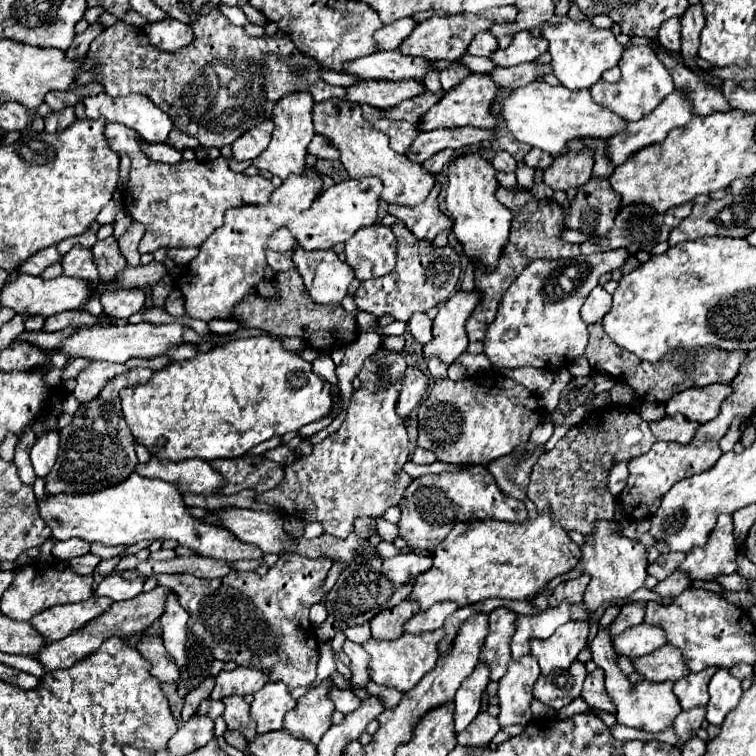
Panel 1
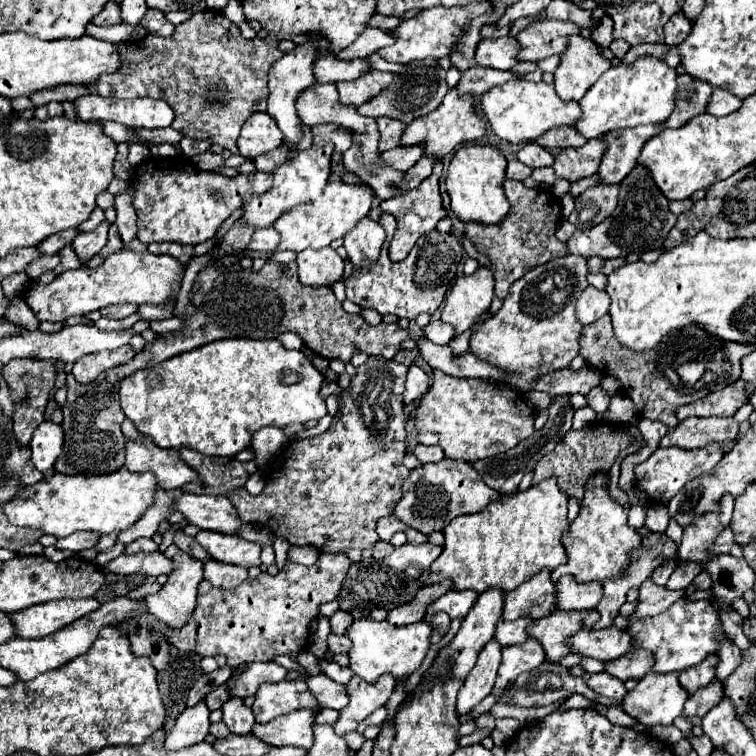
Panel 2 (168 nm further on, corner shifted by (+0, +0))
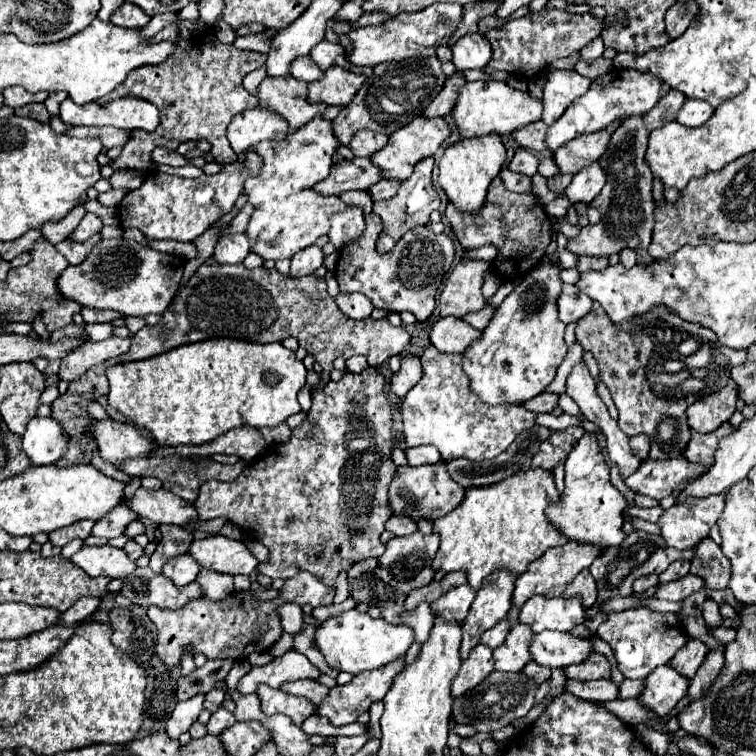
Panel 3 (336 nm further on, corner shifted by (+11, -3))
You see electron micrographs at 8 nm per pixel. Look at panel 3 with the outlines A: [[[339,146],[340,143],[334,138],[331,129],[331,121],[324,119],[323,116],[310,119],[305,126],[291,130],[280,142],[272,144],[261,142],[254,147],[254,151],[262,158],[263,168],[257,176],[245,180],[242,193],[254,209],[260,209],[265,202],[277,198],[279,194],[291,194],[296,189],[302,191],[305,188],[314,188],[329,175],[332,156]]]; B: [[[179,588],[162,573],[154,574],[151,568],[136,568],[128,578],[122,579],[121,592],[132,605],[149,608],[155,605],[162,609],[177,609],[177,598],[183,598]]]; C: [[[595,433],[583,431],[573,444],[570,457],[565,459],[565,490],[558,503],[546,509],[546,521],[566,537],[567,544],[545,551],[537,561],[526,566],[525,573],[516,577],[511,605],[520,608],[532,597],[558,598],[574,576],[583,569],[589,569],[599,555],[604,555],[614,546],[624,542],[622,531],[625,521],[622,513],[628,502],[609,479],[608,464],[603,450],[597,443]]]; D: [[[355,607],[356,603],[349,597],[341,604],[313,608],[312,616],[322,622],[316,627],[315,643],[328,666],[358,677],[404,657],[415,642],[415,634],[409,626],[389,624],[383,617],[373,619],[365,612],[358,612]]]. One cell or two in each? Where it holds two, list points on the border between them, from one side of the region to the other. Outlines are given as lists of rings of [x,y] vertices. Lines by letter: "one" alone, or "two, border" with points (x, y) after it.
A: one
B: one
C: two, border (567, 541), (572, 540), (575, 543), (594, 545), (600, 554)
D: two, border (354, 609), (347, 609), (332, 615), (322, 622)

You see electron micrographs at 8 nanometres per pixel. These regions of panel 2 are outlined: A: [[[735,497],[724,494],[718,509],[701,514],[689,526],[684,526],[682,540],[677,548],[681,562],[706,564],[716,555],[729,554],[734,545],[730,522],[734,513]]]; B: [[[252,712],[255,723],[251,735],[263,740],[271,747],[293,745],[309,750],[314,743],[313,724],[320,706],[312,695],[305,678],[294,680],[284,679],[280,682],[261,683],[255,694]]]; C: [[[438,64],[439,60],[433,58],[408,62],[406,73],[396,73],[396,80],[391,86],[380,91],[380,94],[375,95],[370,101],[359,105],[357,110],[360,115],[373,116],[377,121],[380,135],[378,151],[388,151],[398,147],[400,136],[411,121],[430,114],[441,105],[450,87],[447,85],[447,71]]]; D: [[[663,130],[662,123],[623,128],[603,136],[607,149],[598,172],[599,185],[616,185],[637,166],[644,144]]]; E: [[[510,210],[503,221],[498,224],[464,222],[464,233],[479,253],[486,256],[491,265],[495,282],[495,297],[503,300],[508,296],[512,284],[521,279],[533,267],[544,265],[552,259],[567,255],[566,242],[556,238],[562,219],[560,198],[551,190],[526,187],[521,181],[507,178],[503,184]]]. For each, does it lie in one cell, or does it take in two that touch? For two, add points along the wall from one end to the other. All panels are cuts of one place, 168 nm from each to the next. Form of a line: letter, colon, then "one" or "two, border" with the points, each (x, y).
A: two, border (728, 526), (724, 527), (717, 534), (709, 548), (709, 551), (714, 556)
B: two, border (317, 710), (297, 708), (266, 722), (255, 722)
C: two, border (375, 119), (388, 116), (398, 119), (406, 125)
D: one
E: one

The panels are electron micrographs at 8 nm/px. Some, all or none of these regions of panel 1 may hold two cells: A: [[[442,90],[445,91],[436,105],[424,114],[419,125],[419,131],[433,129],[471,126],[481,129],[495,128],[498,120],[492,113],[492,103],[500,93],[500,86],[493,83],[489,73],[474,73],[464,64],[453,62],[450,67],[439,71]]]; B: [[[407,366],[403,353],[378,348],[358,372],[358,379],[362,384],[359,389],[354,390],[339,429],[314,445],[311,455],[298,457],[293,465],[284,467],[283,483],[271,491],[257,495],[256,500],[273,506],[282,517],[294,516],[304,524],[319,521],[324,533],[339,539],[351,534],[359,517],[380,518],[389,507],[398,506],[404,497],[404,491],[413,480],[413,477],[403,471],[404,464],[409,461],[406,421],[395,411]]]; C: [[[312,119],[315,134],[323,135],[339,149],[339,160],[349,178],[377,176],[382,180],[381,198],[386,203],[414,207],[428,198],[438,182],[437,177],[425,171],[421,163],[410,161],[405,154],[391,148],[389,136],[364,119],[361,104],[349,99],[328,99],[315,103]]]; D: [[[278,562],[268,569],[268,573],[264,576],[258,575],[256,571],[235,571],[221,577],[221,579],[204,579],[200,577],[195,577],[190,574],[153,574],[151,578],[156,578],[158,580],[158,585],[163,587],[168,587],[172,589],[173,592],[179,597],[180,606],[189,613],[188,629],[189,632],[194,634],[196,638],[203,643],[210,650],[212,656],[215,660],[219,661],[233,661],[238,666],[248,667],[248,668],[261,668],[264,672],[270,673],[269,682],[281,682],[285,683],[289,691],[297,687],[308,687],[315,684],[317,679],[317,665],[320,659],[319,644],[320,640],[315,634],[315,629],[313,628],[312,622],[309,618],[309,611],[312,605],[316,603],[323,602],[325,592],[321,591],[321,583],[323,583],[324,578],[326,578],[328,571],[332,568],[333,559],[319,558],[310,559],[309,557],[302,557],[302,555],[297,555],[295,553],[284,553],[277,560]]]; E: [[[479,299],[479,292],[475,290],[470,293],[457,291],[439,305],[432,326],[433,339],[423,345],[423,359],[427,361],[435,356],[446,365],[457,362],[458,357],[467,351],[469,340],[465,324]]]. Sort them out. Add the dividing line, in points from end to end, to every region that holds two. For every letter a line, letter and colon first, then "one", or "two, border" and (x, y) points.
A: two, border (470, 71), (457, 85), (445, 92)
B: one
C: one
D: one
E: one

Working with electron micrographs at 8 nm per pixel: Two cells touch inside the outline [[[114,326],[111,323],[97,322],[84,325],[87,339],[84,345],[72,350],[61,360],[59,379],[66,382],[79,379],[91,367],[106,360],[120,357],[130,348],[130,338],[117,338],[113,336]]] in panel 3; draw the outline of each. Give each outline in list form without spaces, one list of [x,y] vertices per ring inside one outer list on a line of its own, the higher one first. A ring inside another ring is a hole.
[[[97,322],[95,324],[84,325],[87,339],[90,339],[92,342],[101,342],[107,338],[113,337],[113,328],[114,326],[109,322]]]
[[[116,336],[107,338],[103,341],[92,342],[90,339],[84,341],[84,345],[72,350],[61,360],[61,367],[58,375],[59,379],[66,382],[79,379],[91,367],[96,366],[106,360],[120,357],[130,348],[130,338],[117,338]]]

